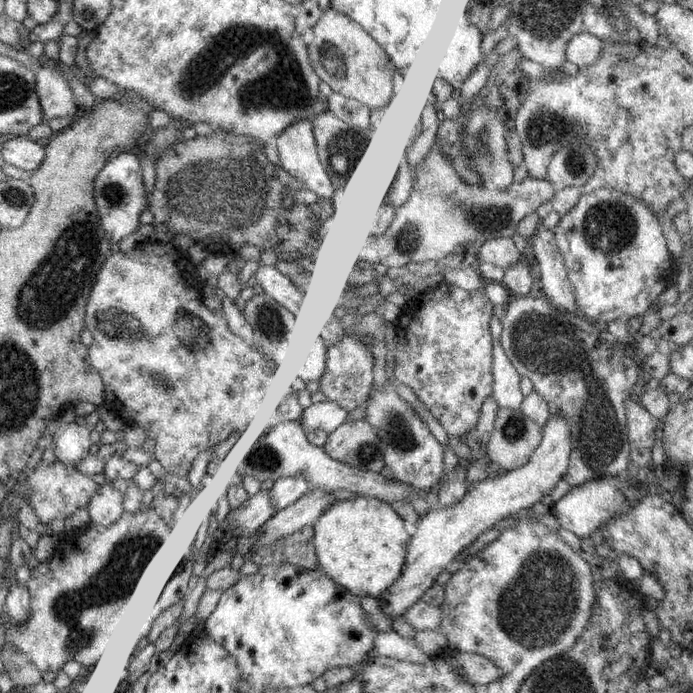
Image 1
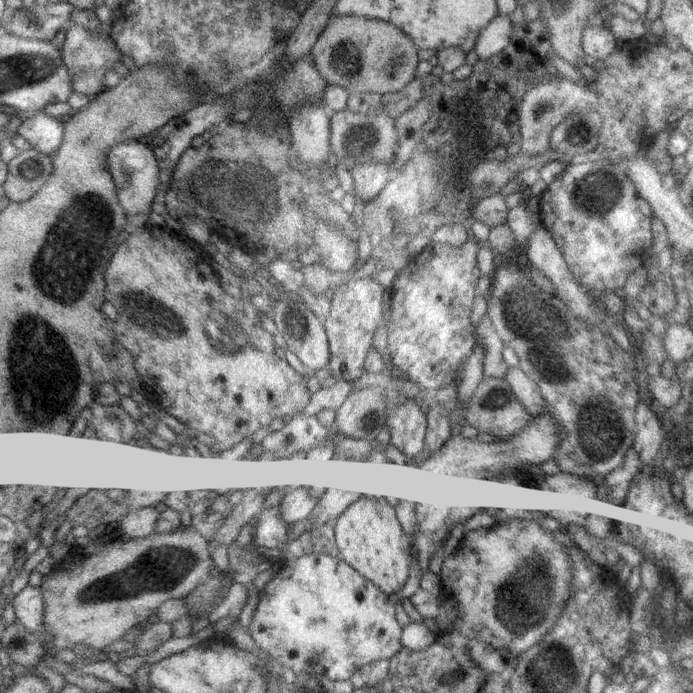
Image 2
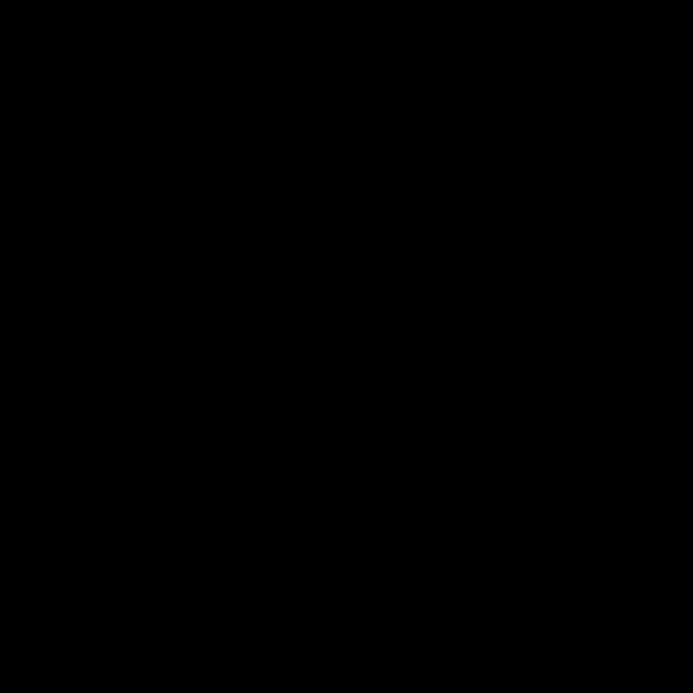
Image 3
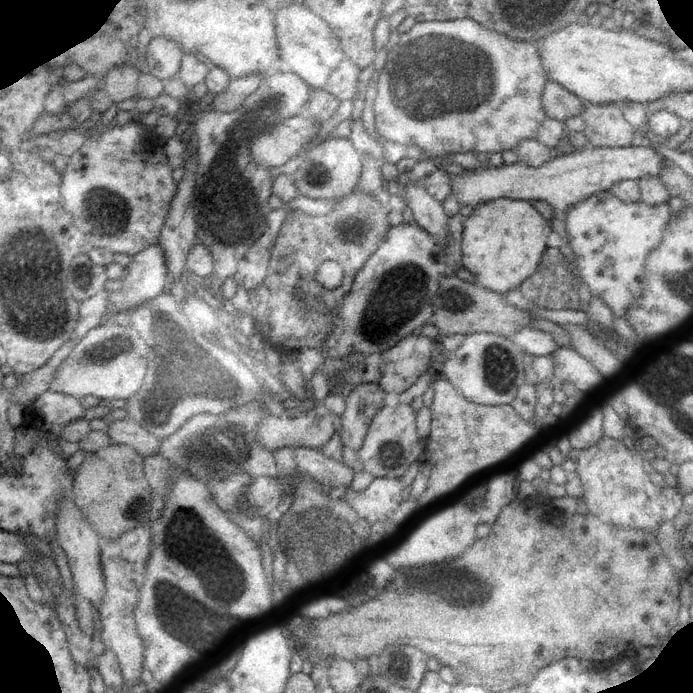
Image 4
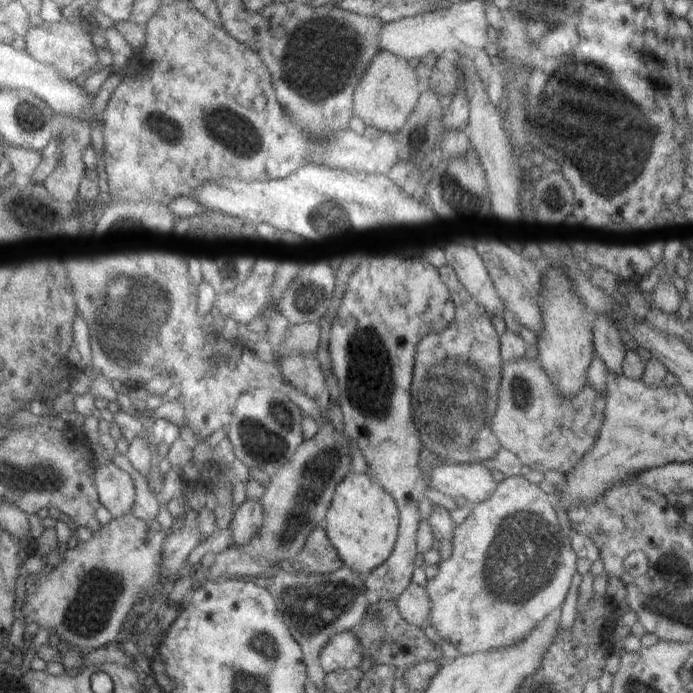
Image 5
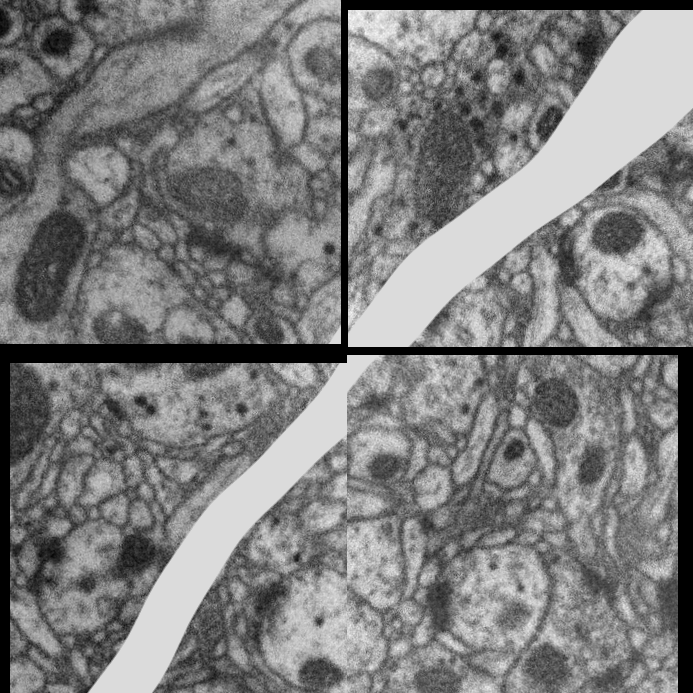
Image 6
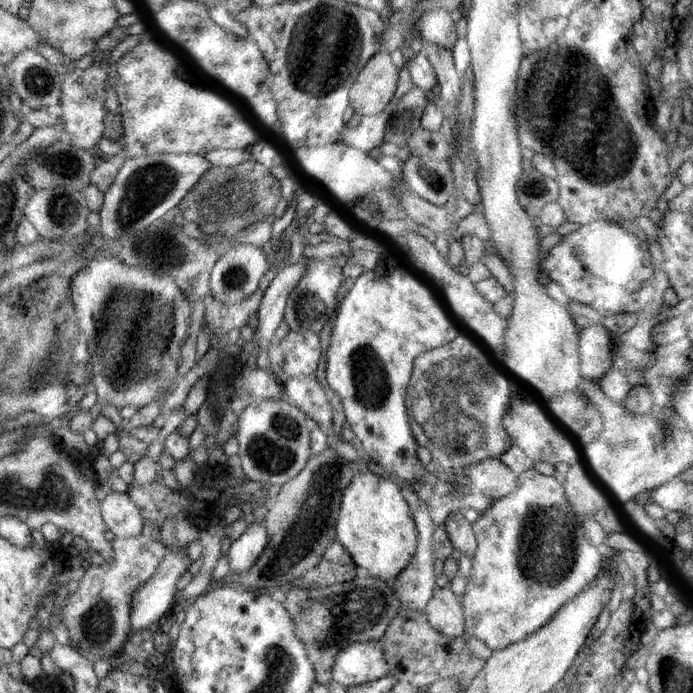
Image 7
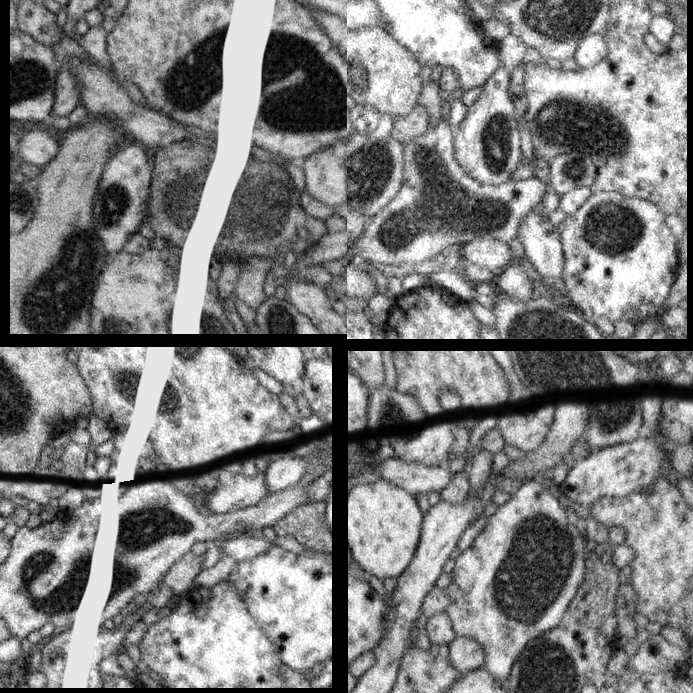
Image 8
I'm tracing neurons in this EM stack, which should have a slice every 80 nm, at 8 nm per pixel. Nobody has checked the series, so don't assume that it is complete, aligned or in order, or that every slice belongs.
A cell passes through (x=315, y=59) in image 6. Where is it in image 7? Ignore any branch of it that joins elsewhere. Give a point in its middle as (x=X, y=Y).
(x=376, y=84)

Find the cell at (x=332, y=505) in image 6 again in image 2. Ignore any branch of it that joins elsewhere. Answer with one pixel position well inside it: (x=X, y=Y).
(x=296, y=507)

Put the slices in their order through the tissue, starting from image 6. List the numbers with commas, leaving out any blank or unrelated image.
6, 2, 1, 8, 4, 5, 7

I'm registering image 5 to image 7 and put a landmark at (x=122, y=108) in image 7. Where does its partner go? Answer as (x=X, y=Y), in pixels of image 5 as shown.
(x=103, y=153)

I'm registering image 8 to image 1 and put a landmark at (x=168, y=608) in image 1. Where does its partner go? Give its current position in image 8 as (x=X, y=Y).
(x=166, y=567)

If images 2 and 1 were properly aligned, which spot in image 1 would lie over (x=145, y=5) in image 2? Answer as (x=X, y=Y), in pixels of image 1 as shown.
(x=122, y=17)

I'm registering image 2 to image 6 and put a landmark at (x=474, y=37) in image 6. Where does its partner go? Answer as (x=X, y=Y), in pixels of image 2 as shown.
(x=500, y=25)

